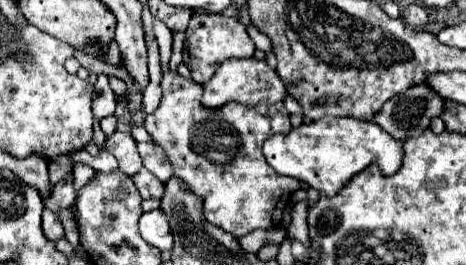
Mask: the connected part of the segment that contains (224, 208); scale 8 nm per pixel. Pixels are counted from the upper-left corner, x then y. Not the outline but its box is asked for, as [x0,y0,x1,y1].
[143,20,301,238]

